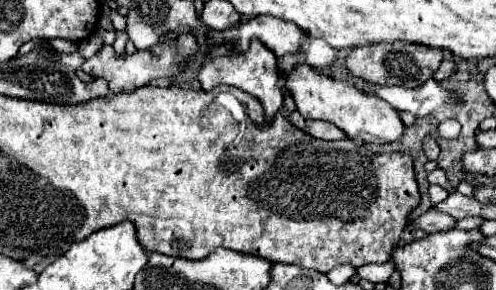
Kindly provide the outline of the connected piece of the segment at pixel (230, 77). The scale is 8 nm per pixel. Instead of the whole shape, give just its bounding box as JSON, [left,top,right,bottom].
[198,38,282,118]

